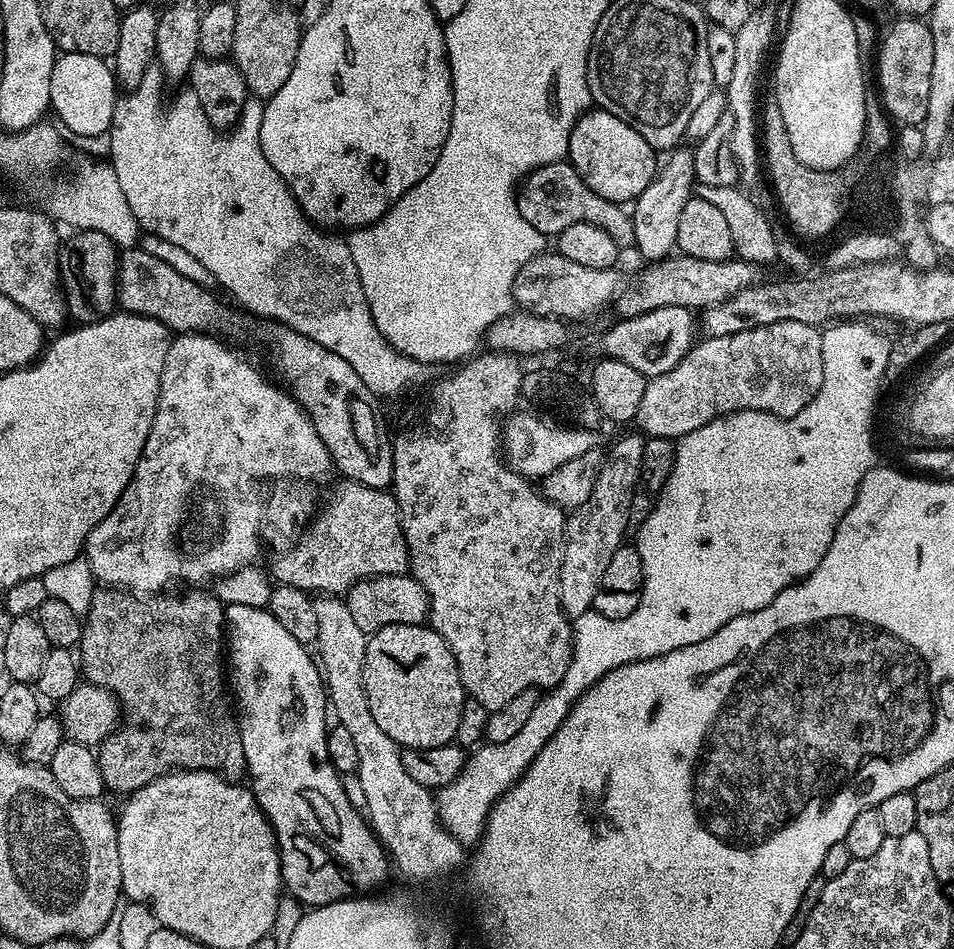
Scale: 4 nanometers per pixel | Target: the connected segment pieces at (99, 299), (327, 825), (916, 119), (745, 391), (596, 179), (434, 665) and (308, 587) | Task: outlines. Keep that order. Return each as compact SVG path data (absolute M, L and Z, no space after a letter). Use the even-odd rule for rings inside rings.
M93 228L76 230L71 233L72 237L67 237L66 243L62 248L60 258L61 269L80 268L80 272L72 272L63 277L62 287L66 293L66 299L71 305L70 312L73 317L81 316L79 319L84 322L91 321L93 318L103 318L117 307L116 298L116 265L118 263L118 249L113 240L106 234L102 234Z
M233 604L227 605L224 610L224 622L226 625L226 660L230 665L230 684L236 687L236 700L235 703L238 705L238 723L240 725L240 737L242 738L242 750L244 751L244 762L246 765L247 775L250 777L253 776L253 780L250 781L250 787L252 790L253 796L256 797L256 801L258 802L258 806L261 810L264 811L264 815L268 817L270 823L272 823L272 829L276 831L276 844L280 847L280 879L282 881L283 887L286 889L287 895L288 892L293 896L296 900L301 900L302 903L308 904L304 906L319 906L322 904L333 904L335 900L351 900L353 898L359 898L361 896L366 896L372 893L375 893L377 890L375 888L380 888L384 884L384 879L388 876L388 868L390 869L390 857L387 852L384 851L383 844L380 843L379 840L376 839L376 833L372 831L369 821L365 819L362 815L361 809L357 807L355 808L352 805L352 800L348 797L348 792L344 789L344 784L342 781L341 773L336 771L336 768L333 764L328 761L328 751L326 750L326 742L328 741L328 730L327 726L324 724L324 712L326 709L326 685L322 679L321 669L318 667L317 661L314 659L313 653L312 656L307 647L298 642L298 638L293 638L290 633L287 632L284 627L282 627L282 622L278 622L278 618L274 618L274 614L269 612L267 608L255 608L254 606L234 606Z
M900 18L885 36L883 33L878 44L879 52L879 95L882 97L883 107L893 121L901 125L919 125L926 114L927 99L930 96L931 66L934 61L934 38L929 25L920 18Z
M774 322L770 326L758 326L725 336L708 336L694 344L674 370L648 380L634 424L645 437L657 436L676 442L681 436L698 430L698 426L706 426L706 422L729 416L731 412L758 410L781 418L799 416L818 394L823 381L822 332L815 324Z
M589 110L581 116L570 134L567 159L582 182L586 182L590 190L594 190L594 194L602 194L602 198L623 205L624 200L635 201L642 190L650 186L658 171L656 156L657 153L648 145L646 138L638 134L638 130L614 118L614 114Z
M391 624L385 628L379 628L379 630L368 636L368 645L364 655L364 693L370 702L370 714L374 714L374 722L378 722L378 726L382 726L384 733L395 744L399 744L401 749L433 748L434 746L442 746L443 744L450 744L455 741L456 731L458 730L458 717L462 714L462 706L466 699L464 683L460 681L458 666L450 646L446 646L444 639L430 626L425 626L424 624Z
M344 478L339 482L341 484L333 486L328 501L325 504L323 501L319 509L318 519L315 521L316 529L313 532L305 531L295 541L297 544L285 554L284 560L276 560L272 568L270 567L271 575L279 583L292 584L309 594L339 597L360 580L367 580L369 576L403 576L409 571L408 544L404 541L404 526L395 495L382 488L362 486L357 480Z

